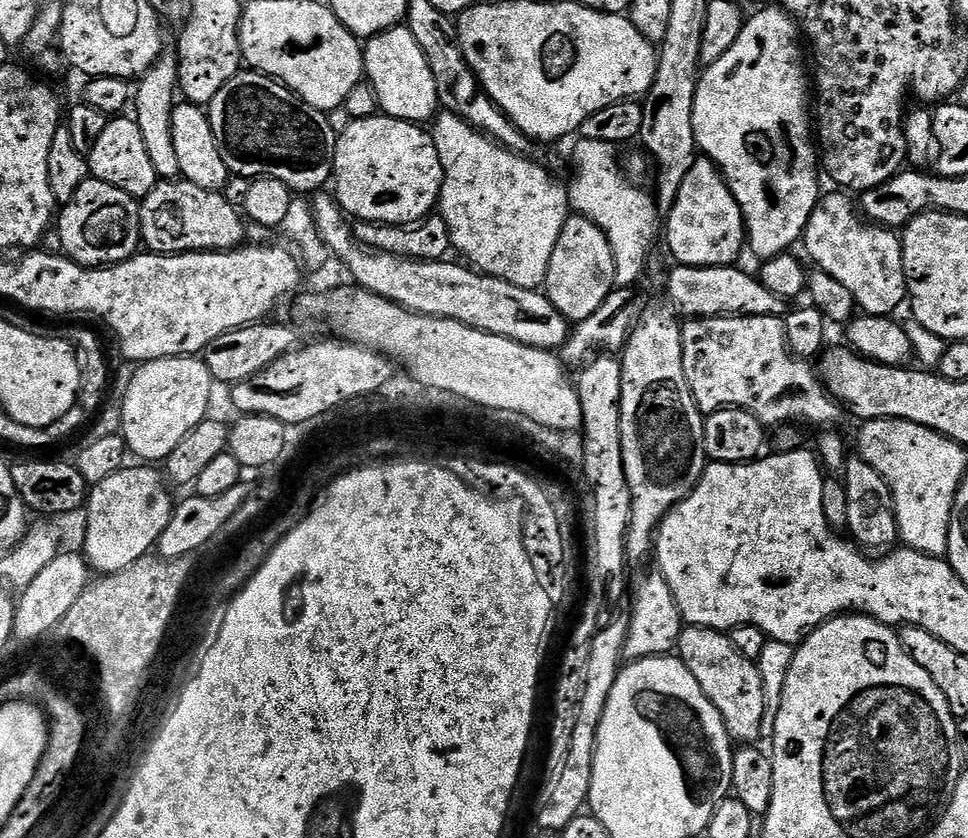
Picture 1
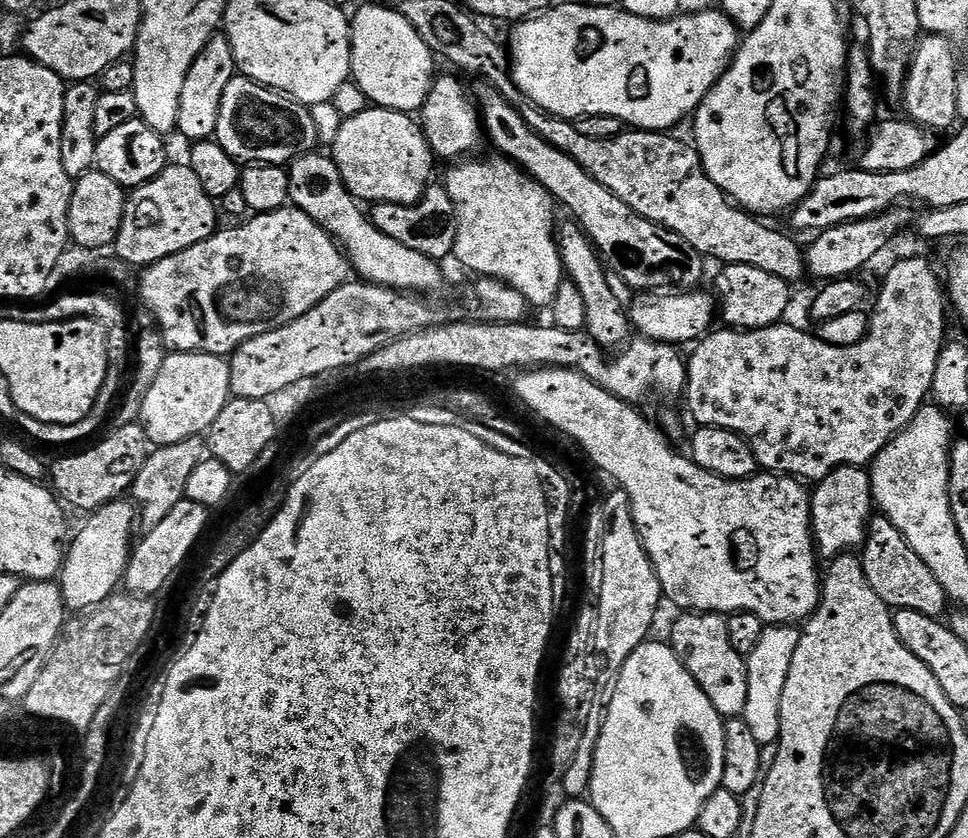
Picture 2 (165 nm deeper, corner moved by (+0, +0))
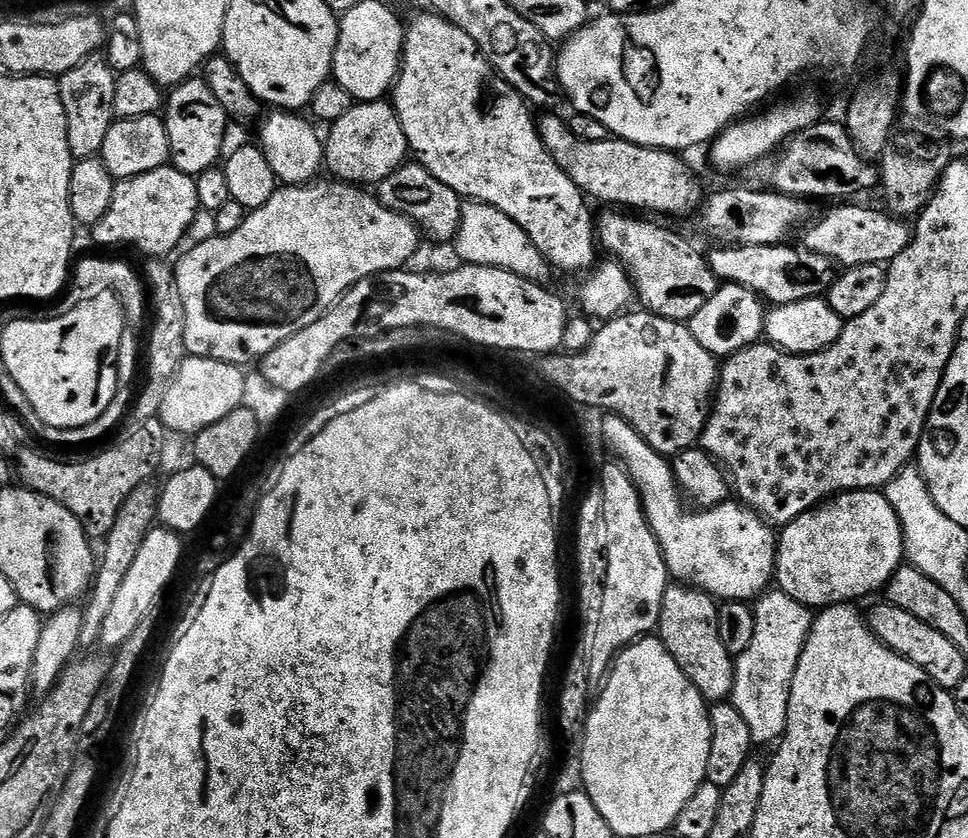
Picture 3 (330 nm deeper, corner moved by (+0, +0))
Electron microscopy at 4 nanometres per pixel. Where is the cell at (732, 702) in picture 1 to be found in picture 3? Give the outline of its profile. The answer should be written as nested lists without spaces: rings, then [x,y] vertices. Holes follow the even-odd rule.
[[[679,582],[669,583],[662,598],[658,639],[705,701],[724,702],[731,697],[736,666],[734,657],[722,646],[722,638],[718,638],[718,604],[708,593]]]

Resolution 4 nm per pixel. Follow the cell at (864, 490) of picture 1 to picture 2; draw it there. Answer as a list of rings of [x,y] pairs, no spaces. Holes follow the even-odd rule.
[[[882,514],[873,515],[868,521],[862,551],[859,553],[860,565],[870,582],[874,594],[890,610],[918,610],[918,614],[943,617],[944,607],[949,607],[948,595],[942,590],[938,578],[930,574],[926,562],[910,550],[910,542],[902,538],[902,532]]]

